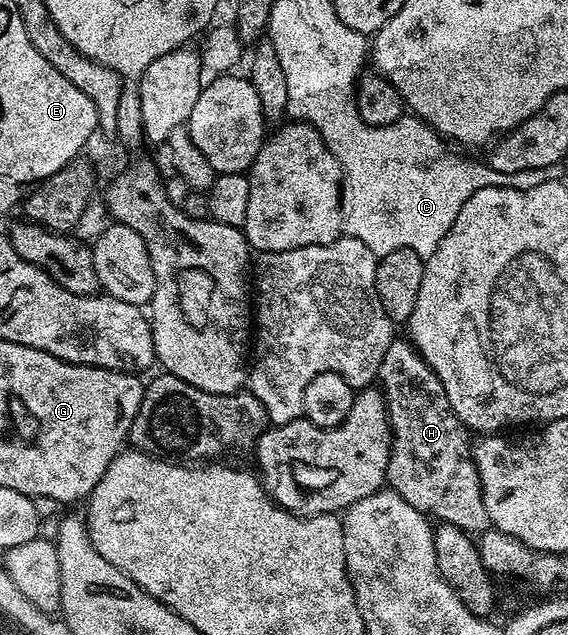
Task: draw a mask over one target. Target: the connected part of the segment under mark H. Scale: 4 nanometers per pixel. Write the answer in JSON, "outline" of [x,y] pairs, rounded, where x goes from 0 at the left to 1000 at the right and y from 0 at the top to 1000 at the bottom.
{"outline":[[[692,534],[678,565],[671,565],[664,600],[681,630],[681,657],[688,663],[688,732],[710,732],[702,753],[692,759],[694,769],[746,811],[769,814],[827,843],[859,838],[866,825],[843,770],[833,694],[822,690],[822,671],[798,647],[776,597],[769,597],[722,535]]]}

